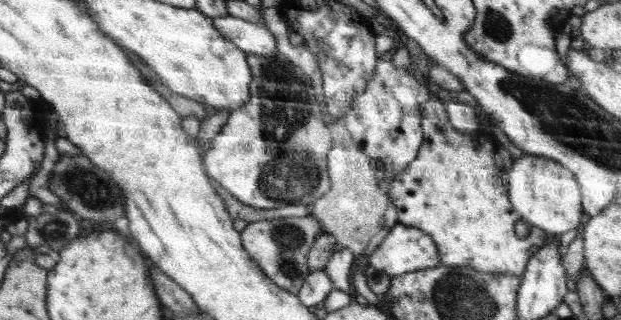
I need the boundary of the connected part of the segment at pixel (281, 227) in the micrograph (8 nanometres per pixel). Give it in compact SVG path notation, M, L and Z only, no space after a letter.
M312 215L249 222L243 229L243 247L267 267L267 275L271 275L279 287L287 287L287 291L298 295L309 275L309 253L319 233L321 224Z

